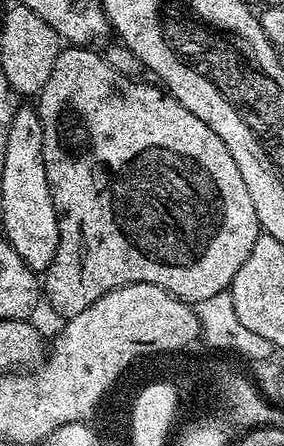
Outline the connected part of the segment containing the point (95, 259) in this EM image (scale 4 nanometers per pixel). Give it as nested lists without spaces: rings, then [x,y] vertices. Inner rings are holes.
[[[68,45],[63,48],[54,61],[54,69],[50,69],[50,81],[46,81],[38,96],[38,114],[44,126],[44,164],[46,177],[50,185],[50,193],[54,201],[54,209],[58,216],[58,249],[52,264],[42,275],[42,295],[58,314],[71,317],[82,313],[82,309],[90,309],[98,297],[110,293],[119,287],[131,283],[149,283],[166,289],[171,295],[177,295],[185,303],[193,305],[206,301],[206,297],[214,297],[220,291],[228,291],[232,285],[234,273],[242,269],[242,261],[250,257],[250,249],[254,249],[254,241],[260,234],[258,213],[254,213],[254,201],[250,201],[250,189],[246,189],[246,181],[242,181],[242,173],[238,173],[238,165],[234,165],[234,157],[230,149],[206,125],[206,121],[198,121],[186,105],[182,105],[167,90],[159,86],[147,87],[143,81],[130,76],[123,76],[110,66],[99,50],[89,49],[84,45]],[[52,127],[68,127],[68,135],[64,131],[55,131]]]

